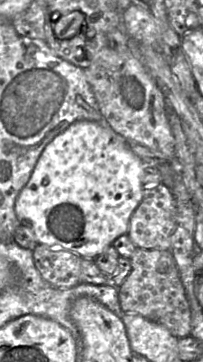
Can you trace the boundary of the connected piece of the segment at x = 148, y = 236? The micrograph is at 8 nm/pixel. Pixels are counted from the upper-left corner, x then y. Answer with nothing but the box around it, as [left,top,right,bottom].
[128,183,177,249]

